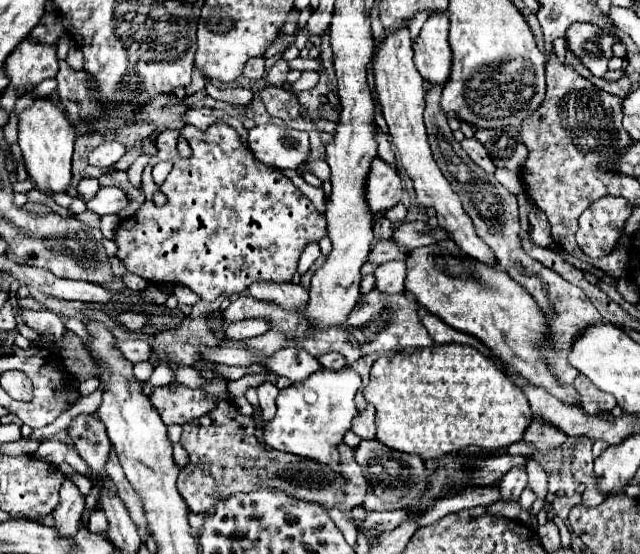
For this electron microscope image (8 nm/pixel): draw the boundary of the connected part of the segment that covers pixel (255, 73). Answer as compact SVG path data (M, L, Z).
M250 58L250 62L246 62L244 66L244 76L252 78L252 80L260 80L264 72L264 58Z

